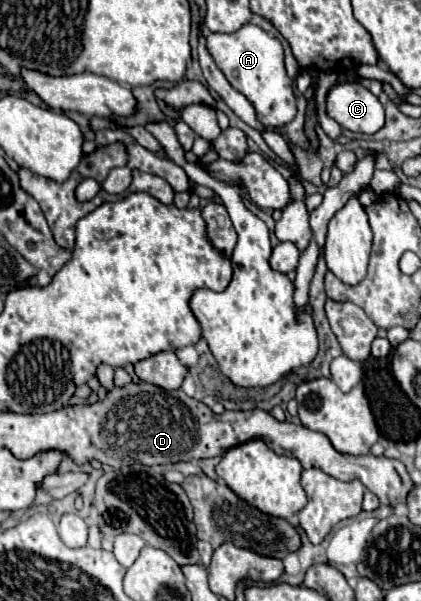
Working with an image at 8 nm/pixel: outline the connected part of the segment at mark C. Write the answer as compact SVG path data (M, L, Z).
M358 82L334 86L326 96L326 112L350 132L374 134L384 126L384 106Z

